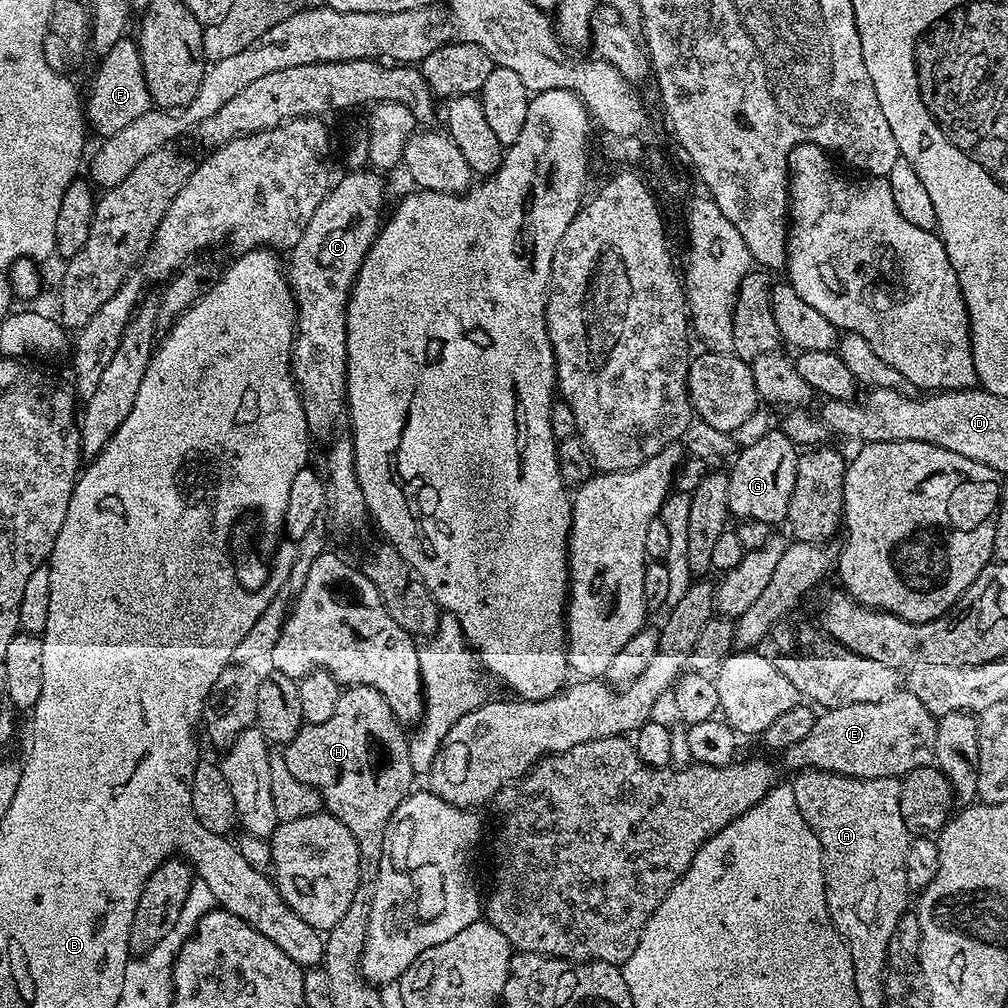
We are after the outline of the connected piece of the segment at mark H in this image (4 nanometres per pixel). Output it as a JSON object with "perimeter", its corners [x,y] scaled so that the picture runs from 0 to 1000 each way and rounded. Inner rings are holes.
{"perimeter":[[[345,681],[338,686],[335,700],[331,700],[331,708],[327,708],[324,716],[303,718],[296,724],[296,728],[292,728],[290,735],[280,742],[284,764],[288,764],[288,768],[292,768],[296,776],[311,782],[317,790],[325,809],[335,812],[335,815],[339,815],[339,819],[343,819],[343,823],[351,827],[351,835],[355,835],[357,874],[355,883],[351,887],[351,895],[347,895],[343,907],[339,907],[339,911],[335,911],[334,917],[320,930],[319,959],[321,965],[331,974],[349,972],[357,964],[357,951],[361,949],[371,883],[379,855],[381,824],[385,821],[391,804],[395,804],[395,800],[411,782],[409,779],[411,767],[405,747],[406,731],[403,726],[401,730],[400,725],[402,726],[402,723],[387,704],[387,696],[383,696],[383,692],[375,688],[375,685],[367,681]]]}

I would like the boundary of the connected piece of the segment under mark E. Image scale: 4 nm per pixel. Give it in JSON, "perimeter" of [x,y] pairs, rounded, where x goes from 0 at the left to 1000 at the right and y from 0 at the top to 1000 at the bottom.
{"perimeter":[[[894,685],[875,696],[849,696],[847,700],[831,700],[814,705],[808,716],[808,724],[804,724],[796,736],[788,736],[788,740],[777,743],[776,750],[779,760],[789,764],[826,766],[852,774],[895,772],[905,764],[922,761],[928,755],[929,716],[930,712],[915,700],[907,688]]]}

